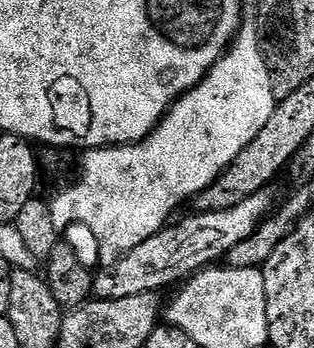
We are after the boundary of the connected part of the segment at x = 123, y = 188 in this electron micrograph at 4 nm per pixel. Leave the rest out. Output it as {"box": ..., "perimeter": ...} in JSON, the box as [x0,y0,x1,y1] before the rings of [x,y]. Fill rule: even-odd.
{"box":[52,18,279,265],"perimeter":[[[252,18],[241,21],[241,30],[229,45],[221,60],[209,70],[185,95],[179,96],[161,124],[149,136],[138,143],[126,143],[119,147],[95,147],[84,152],[81,176],[61,195],[61,203],[52,204],[53,215],[62,224],[86,223],[91,234],[101,246],[101,255],[106,264],[112,265],[135,245],[143,245],[147,237],[155,237],[174,218],[177,207],[196,200],[199,193],[221,176],[224,171],[259,137],[259,129],[267,125],[271,113],[279,100],[271,85],[271,73],[261,52],[261,41],[257,37],[257,24]]]}

